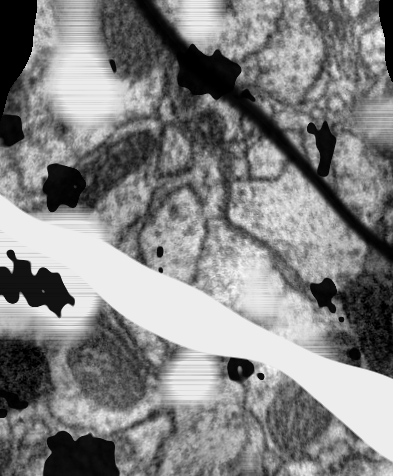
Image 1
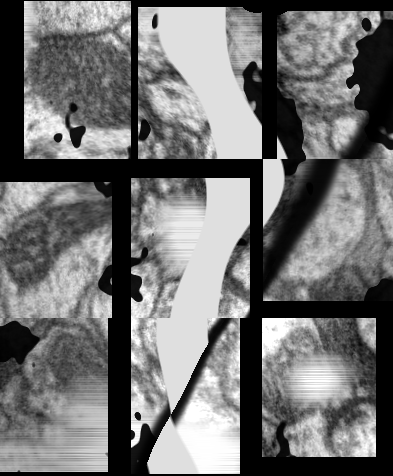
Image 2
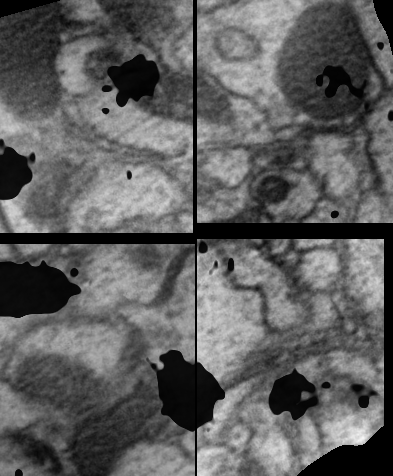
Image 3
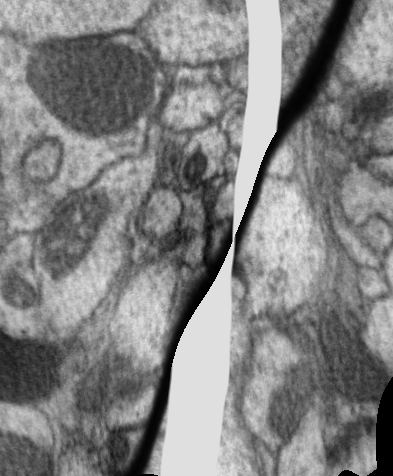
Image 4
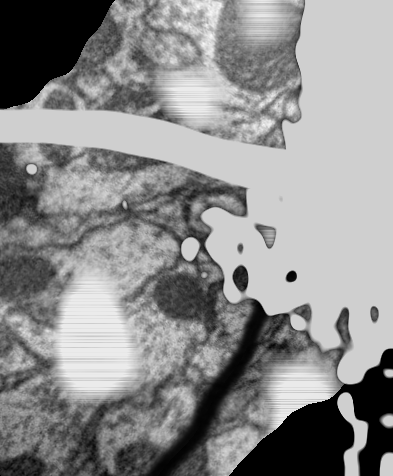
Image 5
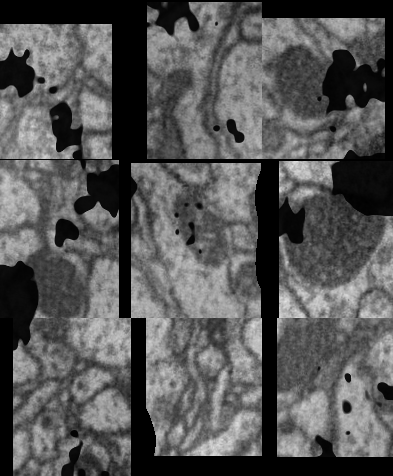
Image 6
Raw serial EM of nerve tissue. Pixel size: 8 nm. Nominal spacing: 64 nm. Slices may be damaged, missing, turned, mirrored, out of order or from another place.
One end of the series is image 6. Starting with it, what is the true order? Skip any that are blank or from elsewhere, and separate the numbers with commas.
6, 5, 4, 3, 2, 1

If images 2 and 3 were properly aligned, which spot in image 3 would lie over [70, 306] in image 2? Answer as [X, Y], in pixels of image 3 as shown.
[134, 143]

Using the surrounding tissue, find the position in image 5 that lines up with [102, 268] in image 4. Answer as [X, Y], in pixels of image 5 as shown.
[128, 190]

